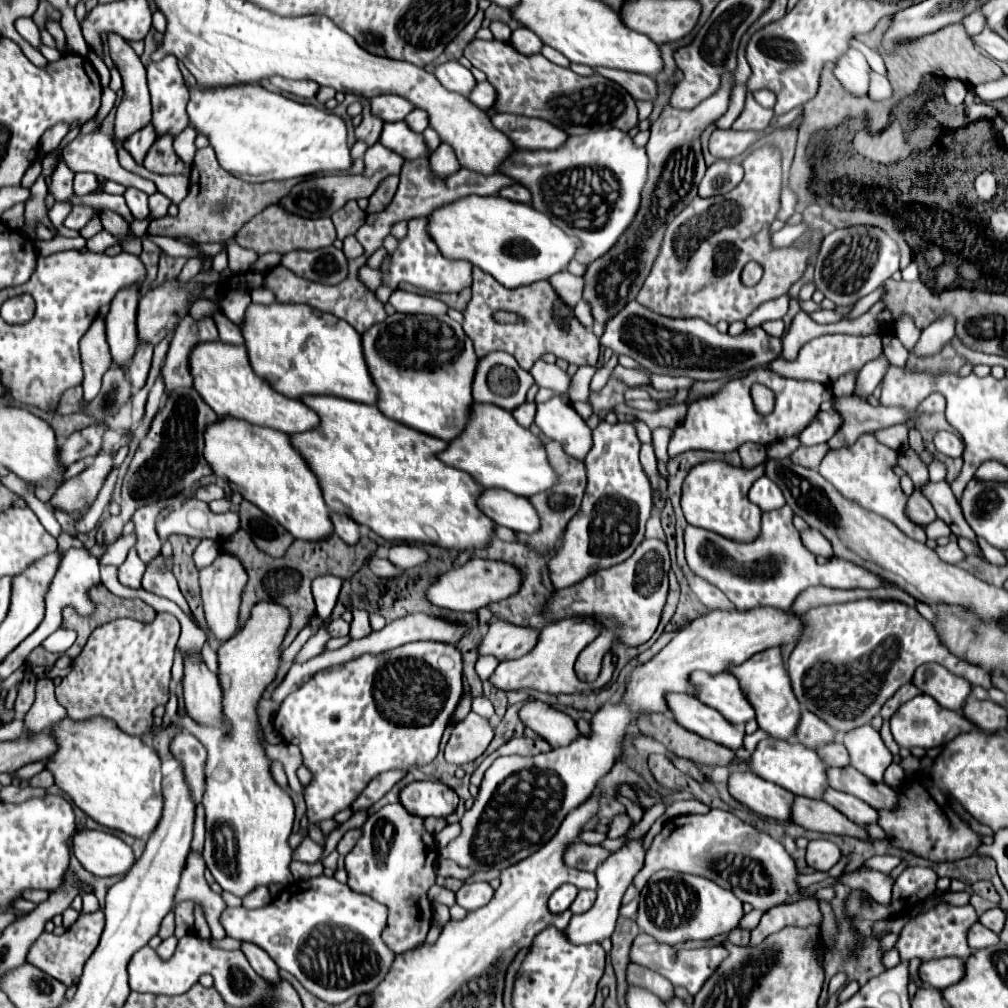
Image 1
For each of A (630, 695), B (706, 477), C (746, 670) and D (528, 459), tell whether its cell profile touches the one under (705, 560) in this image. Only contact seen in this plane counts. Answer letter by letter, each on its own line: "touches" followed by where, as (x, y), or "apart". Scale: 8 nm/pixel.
A: touches (762, 606)
B: touches (723, 535)
C: apart
D: apart

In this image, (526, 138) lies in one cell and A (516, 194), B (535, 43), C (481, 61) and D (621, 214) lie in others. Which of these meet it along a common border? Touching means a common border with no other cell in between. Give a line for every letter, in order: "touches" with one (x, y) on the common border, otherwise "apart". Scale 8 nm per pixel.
A: apart
B: apart
C: touches (537, 117)
D: touches (545, 149)

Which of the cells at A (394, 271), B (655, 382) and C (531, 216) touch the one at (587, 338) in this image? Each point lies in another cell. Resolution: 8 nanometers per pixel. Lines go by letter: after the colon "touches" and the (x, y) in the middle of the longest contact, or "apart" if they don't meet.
A: touches (471, 275)
B: apart
C: touches (501, 283)

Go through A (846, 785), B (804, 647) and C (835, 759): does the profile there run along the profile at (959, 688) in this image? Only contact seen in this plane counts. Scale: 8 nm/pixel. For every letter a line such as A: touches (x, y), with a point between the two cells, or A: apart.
A: apart
B: touches (946, 669)
C: apart

